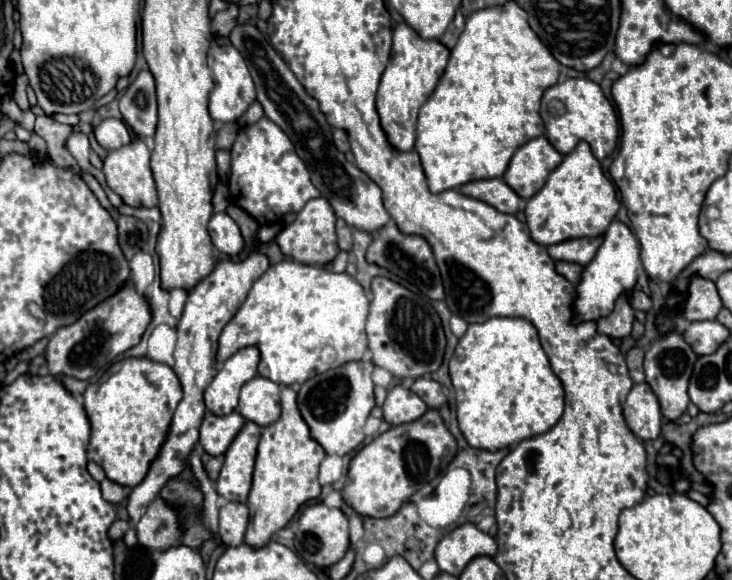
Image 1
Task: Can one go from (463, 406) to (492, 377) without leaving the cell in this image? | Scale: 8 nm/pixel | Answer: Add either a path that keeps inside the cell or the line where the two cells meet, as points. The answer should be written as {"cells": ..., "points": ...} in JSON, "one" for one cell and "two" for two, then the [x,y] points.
{"cells":"one","points":[[468,406]]}

